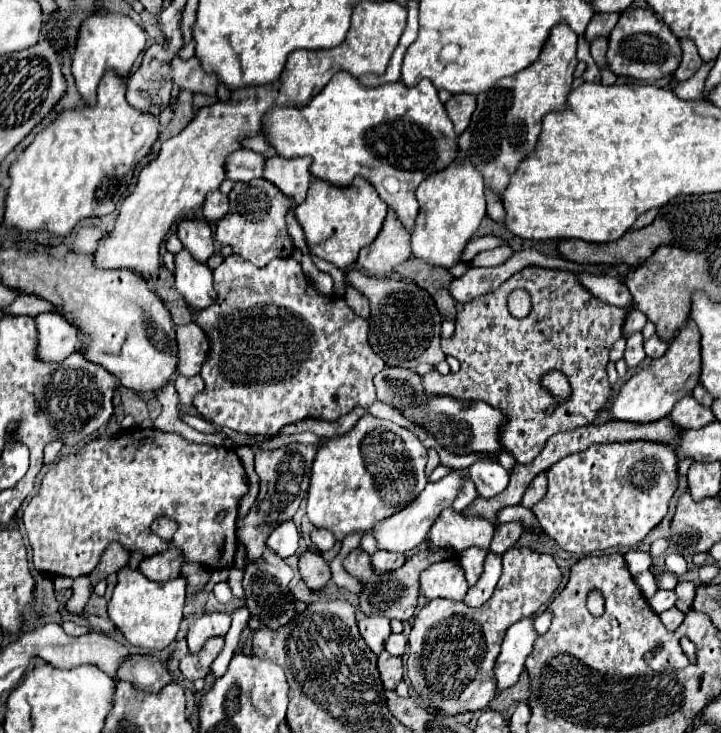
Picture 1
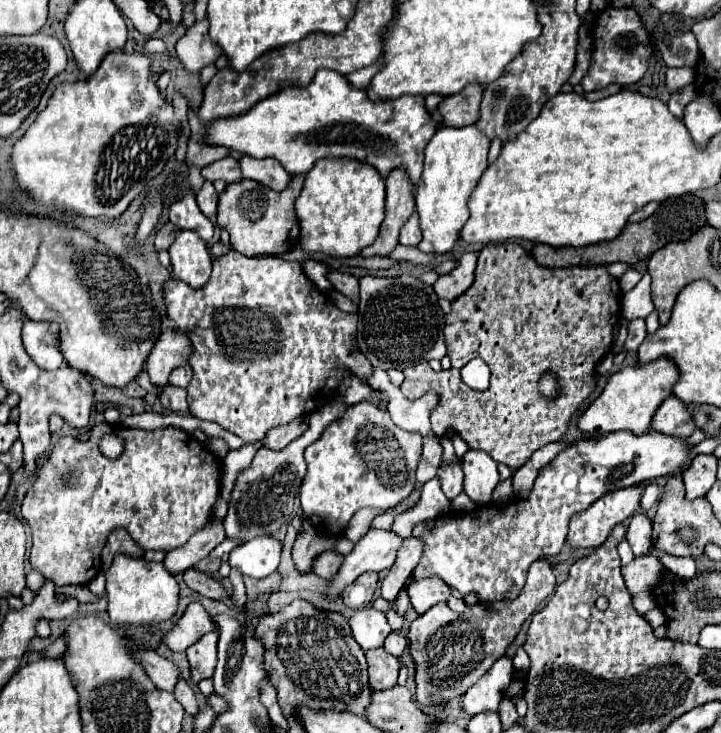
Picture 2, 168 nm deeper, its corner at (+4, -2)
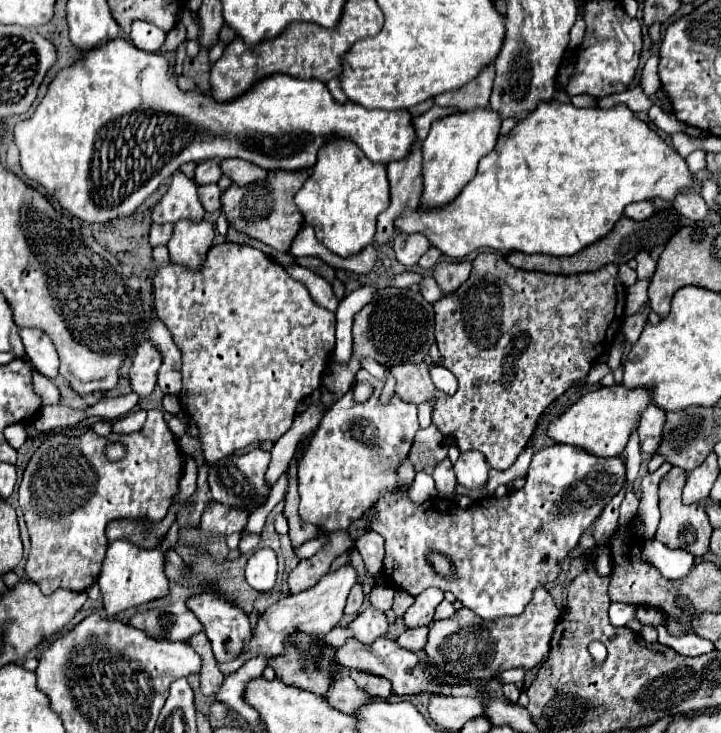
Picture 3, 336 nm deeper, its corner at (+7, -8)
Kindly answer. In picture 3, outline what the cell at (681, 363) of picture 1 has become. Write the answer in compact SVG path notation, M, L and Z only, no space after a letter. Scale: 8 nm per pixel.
M614 384L610 388L598 388L578 398L558 418L554 418L548 424L546 434L556 444L568 444L594 456L604 458L618 456L624 450L632 428L638 424L638 416L648 404L650 404L650 392L642 392L638 388L626 390L622 388L622 384Z

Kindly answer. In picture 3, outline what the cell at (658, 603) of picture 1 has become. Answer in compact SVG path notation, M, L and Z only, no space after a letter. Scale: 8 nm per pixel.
M612 602L612 606L610 606L610 622L614 626L624 626L628 620L634 620L634 606Z

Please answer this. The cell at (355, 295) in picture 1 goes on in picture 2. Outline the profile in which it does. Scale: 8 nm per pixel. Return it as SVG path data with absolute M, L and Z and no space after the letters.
M333 270L329 274L329 280L331 280L331 284L333 284L335 290L339 290L341 294L345 294L353 304L359 304L359 282L357 282L355 276L339 272L339 270Z

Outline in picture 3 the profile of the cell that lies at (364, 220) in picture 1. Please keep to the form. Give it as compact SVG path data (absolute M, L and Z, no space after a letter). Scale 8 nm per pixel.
M332 136L318 152L312 174L296 194L296 204L306 224L316 230L316 238L338 256L358 254L376 232L378 214L390 204L390 182L386 166L370 162L364 152L346 138Z

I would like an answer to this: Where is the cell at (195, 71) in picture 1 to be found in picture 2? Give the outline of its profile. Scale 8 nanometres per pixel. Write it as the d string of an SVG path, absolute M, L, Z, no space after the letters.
M207 20L193 24L185 32L185 36L177 42L175 50L177 50L177 58L191 74L199 74L205 66L213 64L221 56L221 50L217 50L217 46L209 42Z

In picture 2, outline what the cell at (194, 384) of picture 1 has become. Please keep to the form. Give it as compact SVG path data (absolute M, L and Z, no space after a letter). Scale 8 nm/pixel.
M189 366L177 368L177 370L173 370L173 374L171 374L171 378L169 378L169 384L179 386L179 388L187 388L189 382L191 382L191 378L193 378L193 370L191 370Z

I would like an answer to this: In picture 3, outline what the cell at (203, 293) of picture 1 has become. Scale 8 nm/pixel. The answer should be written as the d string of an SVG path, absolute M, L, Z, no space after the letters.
M180 220L174 224L172 238L168 240L170 258L176 264L186 264L190 268L200 268L208 248L214 240L214 224L208 220Z

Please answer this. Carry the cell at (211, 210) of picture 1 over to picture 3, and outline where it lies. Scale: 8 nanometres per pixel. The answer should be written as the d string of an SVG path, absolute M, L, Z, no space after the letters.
M218 184L198 186L198 198L200 198L206 212L220 210L220 196L222 196L222 190L218 188Z

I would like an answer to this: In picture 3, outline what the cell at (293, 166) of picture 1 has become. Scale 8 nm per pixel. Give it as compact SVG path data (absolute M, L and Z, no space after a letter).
M224 158L220 162L220 168L226 176L232 178L234 184L248 184L248 182L254 182L254 180L262 180L262 176L266 176L266 170L258 168L252 162L238 160L238 158Z

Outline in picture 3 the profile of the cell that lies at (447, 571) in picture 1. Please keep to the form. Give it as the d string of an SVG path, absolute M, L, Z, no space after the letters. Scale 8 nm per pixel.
M428 588L420 596L416 596L414 604L406 610L404 614L404 626L406 628L416 628L416 626L426 626L434 618L436 606L444 600L444 592L438 588Z

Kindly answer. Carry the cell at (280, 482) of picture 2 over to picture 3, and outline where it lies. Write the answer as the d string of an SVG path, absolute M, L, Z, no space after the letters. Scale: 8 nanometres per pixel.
M254 448L242 456L226 456L214 462L208 468L208 486L210 486L212 500L218 500L222 504L234 504L234 506L250 506L250 510L254 512L270 494L270 488L266 486L264 480L268 464L270 464L270 452L264 452L262 448Z

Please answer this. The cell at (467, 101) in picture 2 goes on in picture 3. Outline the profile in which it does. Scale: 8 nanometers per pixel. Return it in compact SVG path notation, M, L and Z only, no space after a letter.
M490 62L474 80L470 80L470 84L454 92L444 92L442 96L436 96L434 102L438 106L458 106L458 110L484 108L488 106L492 84L494 84L494 64Z

